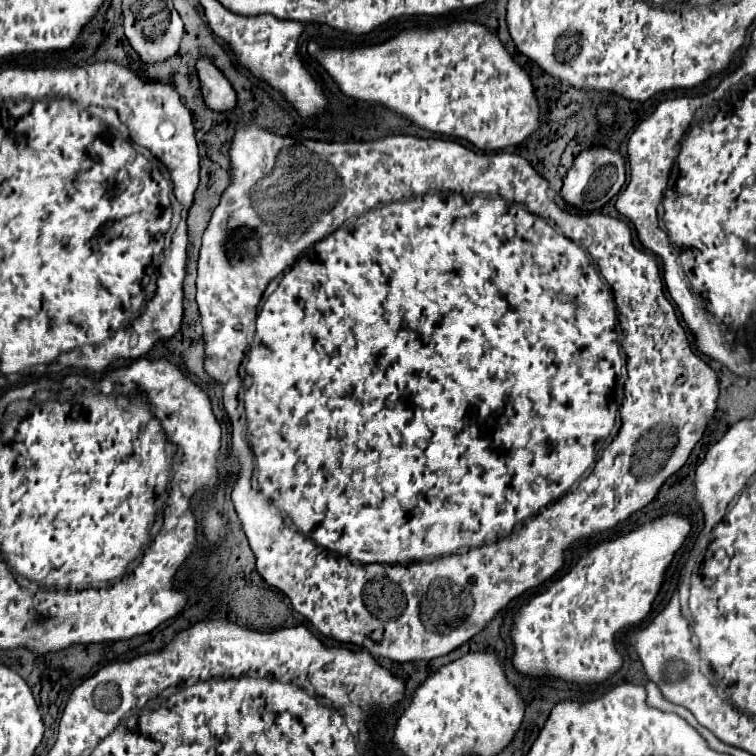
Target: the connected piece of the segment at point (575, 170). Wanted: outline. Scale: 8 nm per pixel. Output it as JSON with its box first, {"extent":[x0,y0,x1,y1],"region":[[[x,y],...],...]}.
{"extent":[561,148,625,212],"region":[[[589,148],[581,152],[567,172],[561,188],[563,200],[579,212],[595,212],[603,208],[625,184],[625,160],[607,148]]]}

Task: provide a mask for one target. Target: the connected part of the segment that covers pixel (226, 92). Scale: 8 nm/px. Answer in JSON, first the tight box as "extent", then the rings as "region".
{"extent":[197,58,237,112],"region":[[[201,58],[197,62],[197,76],[201,80],[201,92],[209,110],[229,112],[237,106],[237,94],[233,86],[209,58]]]}

